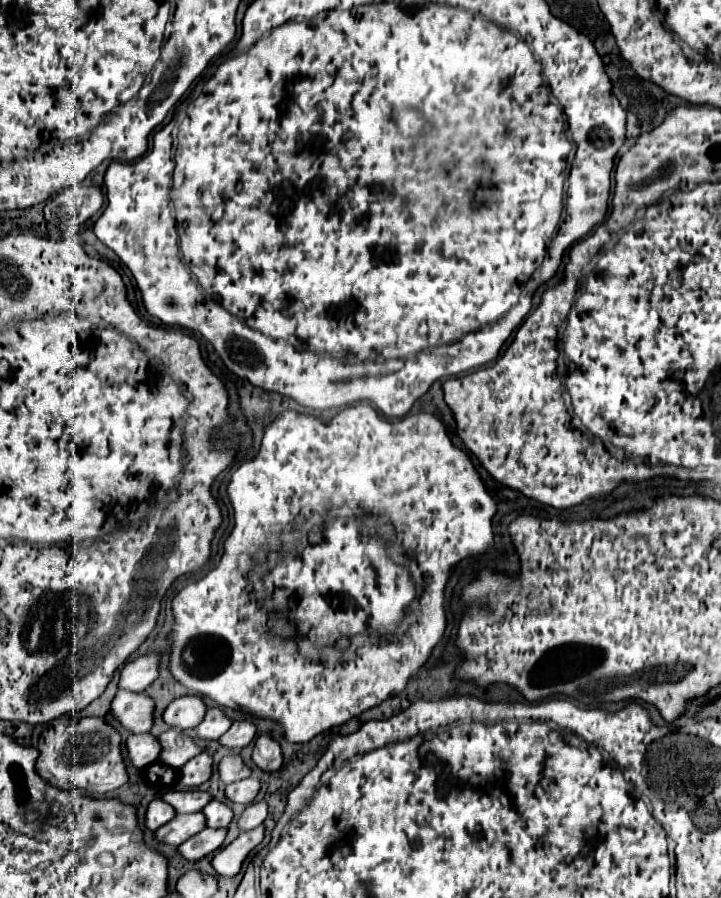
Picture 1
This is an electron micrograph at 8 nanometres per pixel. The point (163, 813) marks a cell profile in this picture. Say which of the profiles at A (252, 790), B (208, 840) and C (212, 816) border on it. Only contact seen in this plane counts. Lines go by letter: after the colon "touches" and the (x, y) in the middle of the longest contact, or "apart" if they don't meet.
A: apart
B: apart
C: apart

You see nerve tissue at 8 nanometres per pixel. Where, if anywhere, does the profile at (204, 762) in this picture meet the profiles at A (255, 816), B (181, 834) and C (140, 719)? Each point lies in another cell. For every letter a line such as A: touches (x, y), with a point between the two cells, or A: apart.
A: apart
B: apart
C: apart

